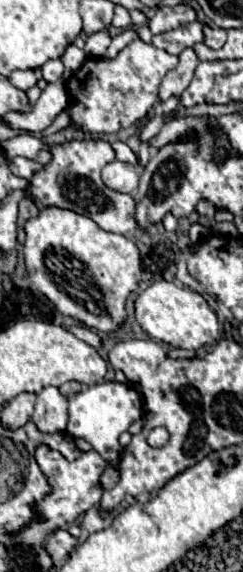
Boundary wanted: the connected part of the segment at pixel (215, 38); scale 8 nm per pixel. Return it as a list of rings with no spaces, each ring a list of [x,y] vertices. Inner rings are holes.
[[[205,25],[205,45],[211,49],[221,49],[227,41],[227,31],[219,27],[209,27]]]

